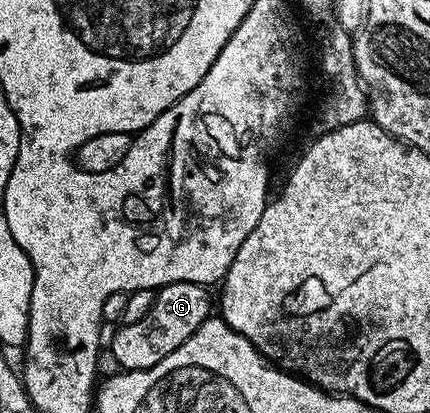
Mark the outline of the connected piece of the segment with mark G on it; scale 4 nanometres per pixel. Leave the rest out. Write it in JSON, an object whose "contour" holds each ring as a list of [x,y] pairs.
{"contour":[[[176,282],[160,287],[154,293],[151,312],[143,316],[143,320],[135,324],[126,326],[118,325],[113,334],[113,341],[108,343],[108,347],[115,354],[115,360],[118,361],[121,370],[146,370],[163,356],[171,356],[179,344],[183,344],[193,335],[209,317],[211,317],[212,308],[215,302],[209,299],[210,291],[204,286],[194,282]]]}

